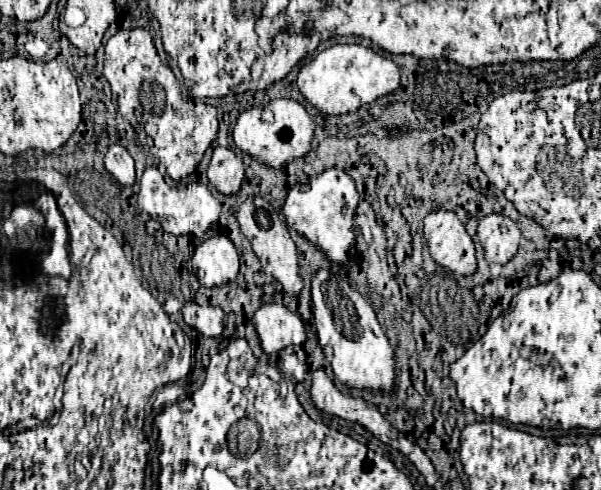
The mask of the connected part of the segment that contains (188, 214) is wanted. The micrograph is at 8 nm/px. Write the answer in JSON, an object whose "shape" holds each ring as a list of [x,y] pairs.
{"shape":[[[147,167],[141,177],[141,189],[139,189],[139,207],[149,213],[153,219],[161,223],[161,227],[171,235],[195,235],[201,237],[211,223],[219,219],[221,203],[213,197],[207,185],[193,183],[187,187],[169,187],[163,179],[163,175],[157,171],[157,167]]]}

